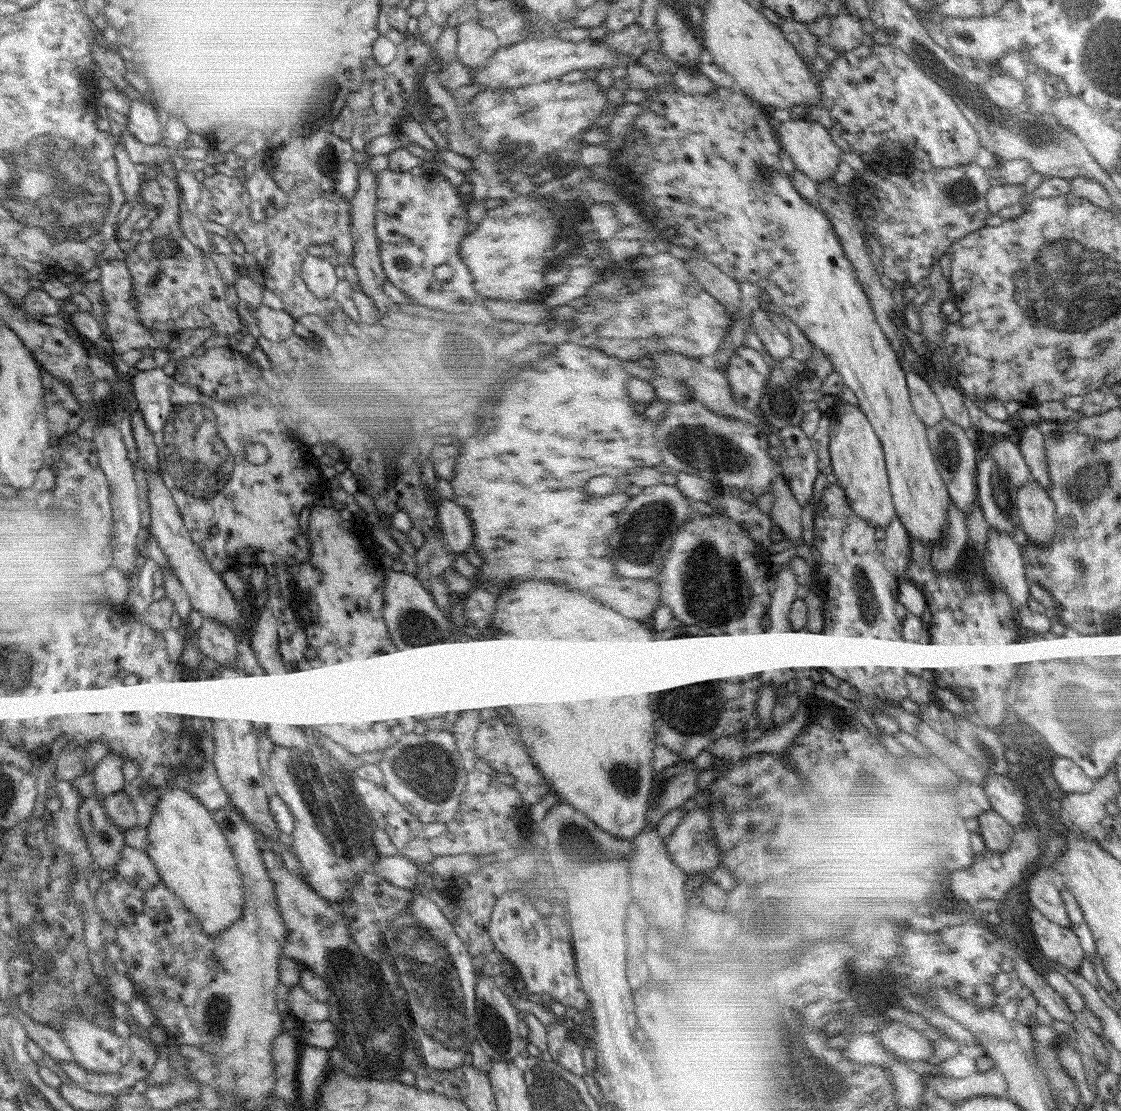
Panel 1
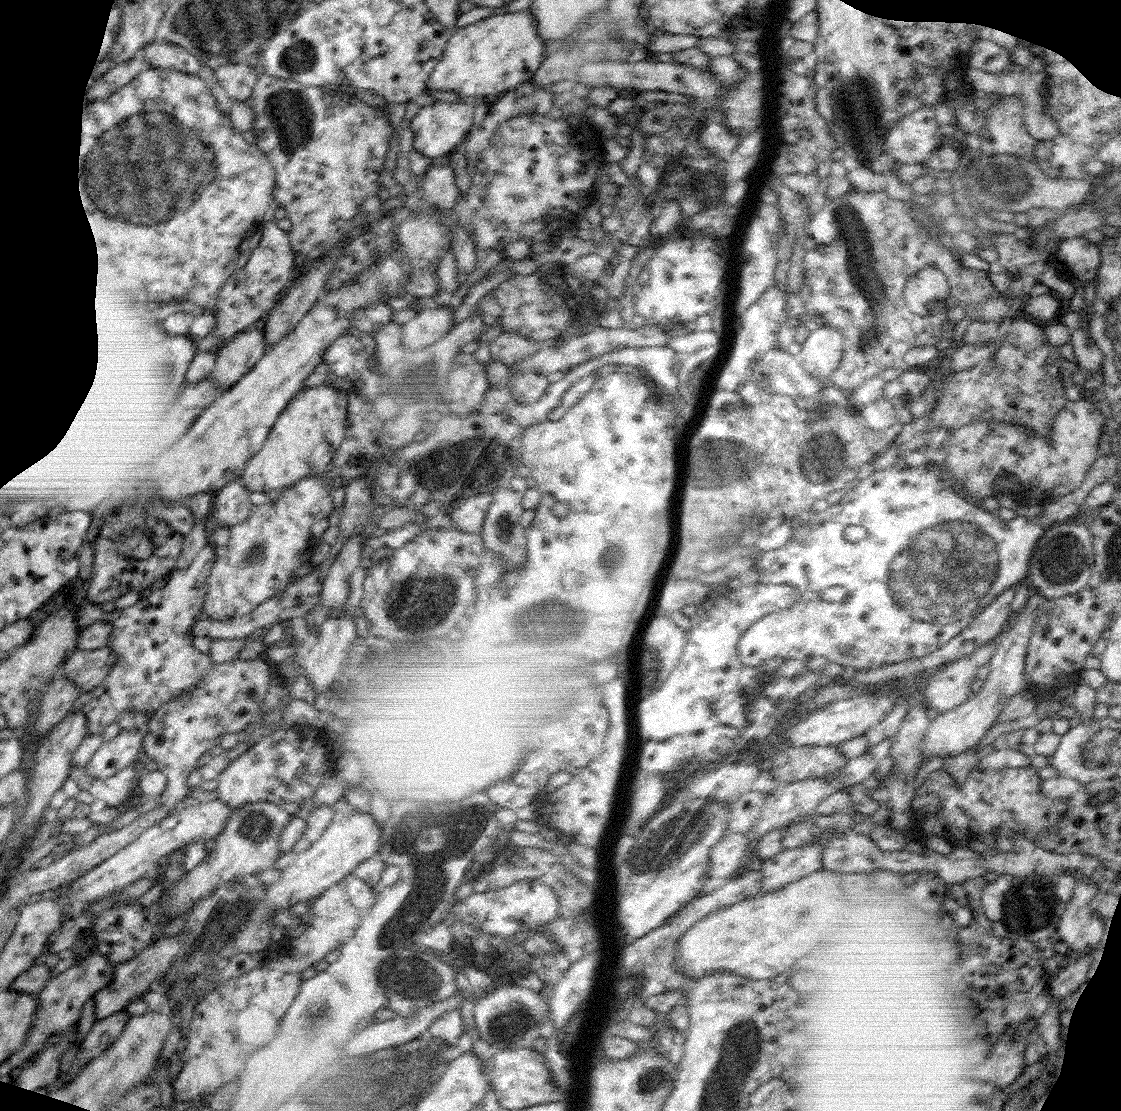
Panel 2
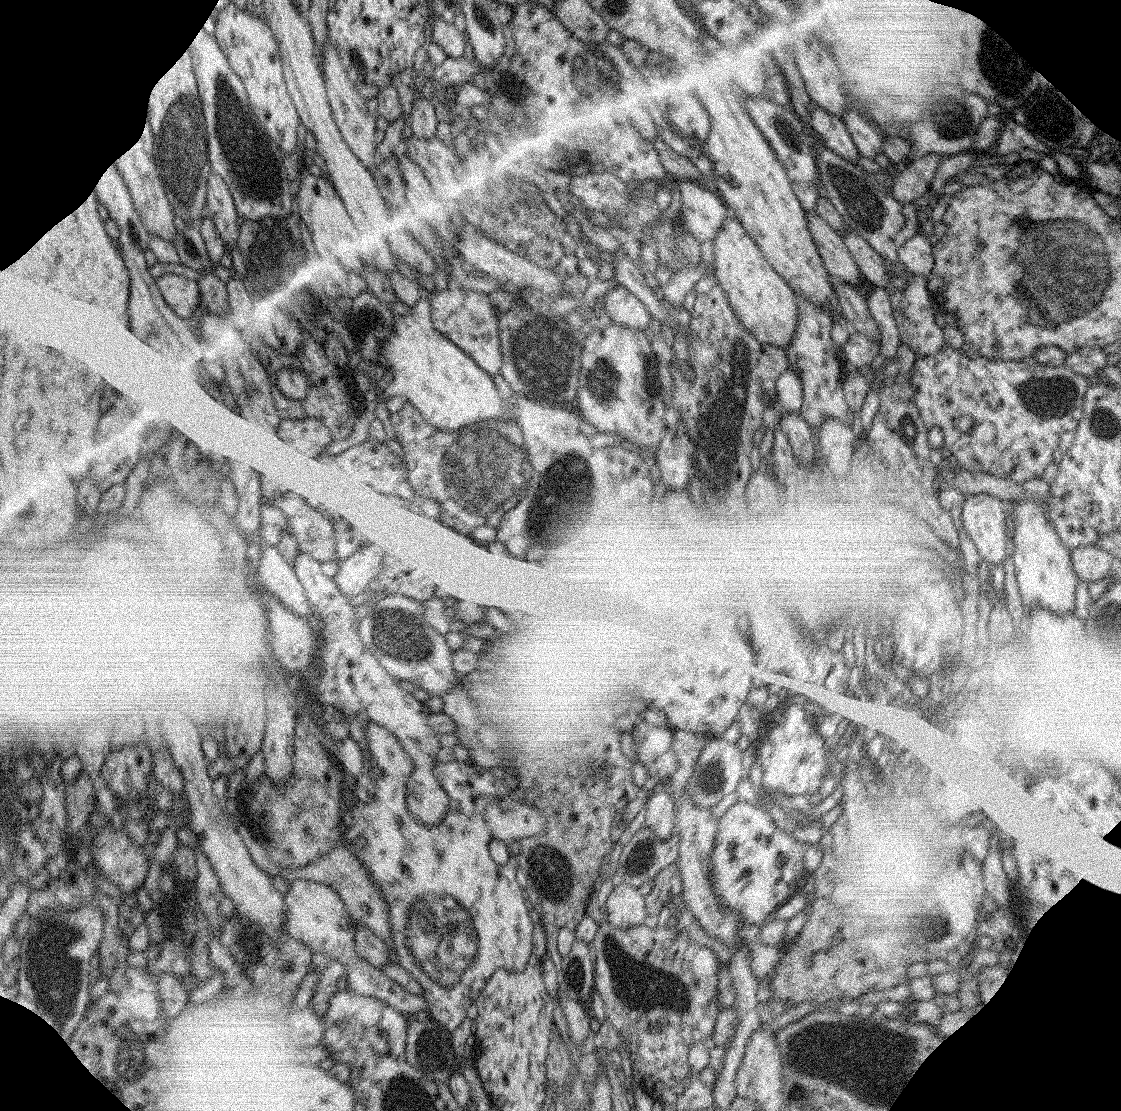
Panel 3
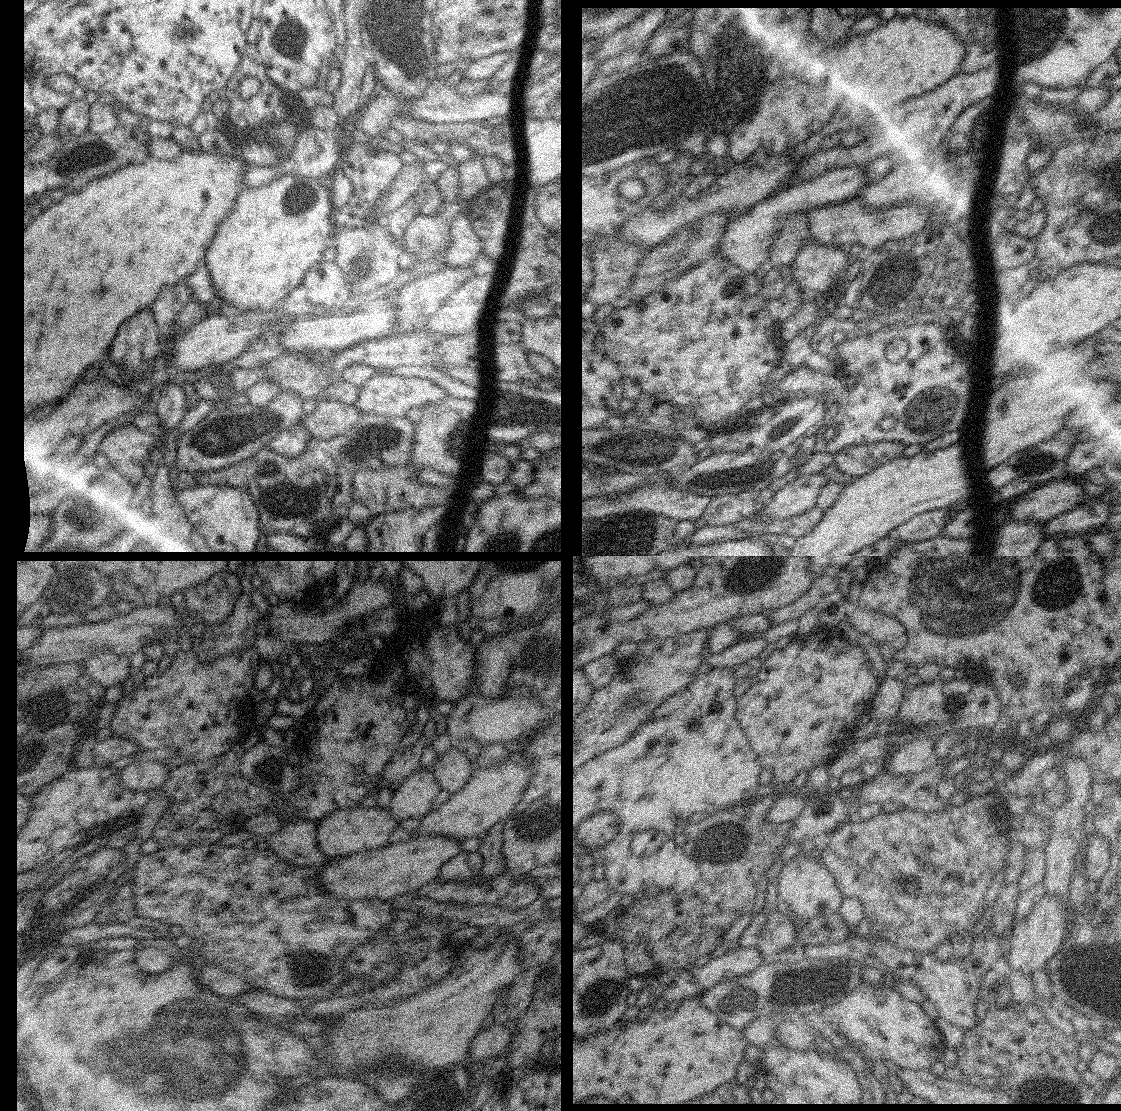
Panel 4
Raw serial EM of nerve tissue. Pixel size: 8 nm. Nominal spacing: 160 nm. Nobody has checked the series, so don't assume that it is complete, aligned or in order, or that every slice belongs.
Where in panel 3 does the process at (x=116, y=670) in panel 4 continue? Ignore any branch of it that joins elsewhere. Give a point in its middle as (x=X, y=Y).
(x=759, y=494)

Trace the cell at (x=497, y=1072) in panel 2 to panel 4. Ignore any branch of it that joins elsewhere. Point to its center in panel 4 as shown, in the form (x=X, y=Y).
(x=127, y=448)

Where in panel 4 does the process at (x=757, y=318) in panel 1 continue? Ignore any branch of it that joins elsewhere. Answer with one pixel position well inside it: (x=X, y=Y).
(x=143, y=776)

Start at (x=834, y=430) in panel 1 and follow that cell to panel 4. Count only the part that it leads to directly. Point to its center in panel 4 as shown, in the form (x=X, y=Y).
(x=1075, y=305)

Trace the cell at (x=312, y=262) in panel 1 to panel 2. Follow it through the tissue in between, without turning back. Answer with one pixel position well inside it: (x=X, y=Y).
(x=822, y=351)

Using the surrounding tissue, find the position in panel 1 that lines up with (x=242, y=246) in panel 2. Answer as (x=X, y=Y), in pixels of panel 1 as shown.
(x=958, y=324)

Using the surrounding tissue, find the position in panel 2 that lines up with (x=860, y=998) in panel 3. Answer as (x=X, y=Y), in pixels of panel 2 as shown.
(x=797, y=98)

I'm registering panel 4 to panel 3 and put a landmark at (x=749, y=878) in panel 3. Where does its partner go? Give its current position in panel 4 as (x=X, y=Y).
(x=892, y=1011)

